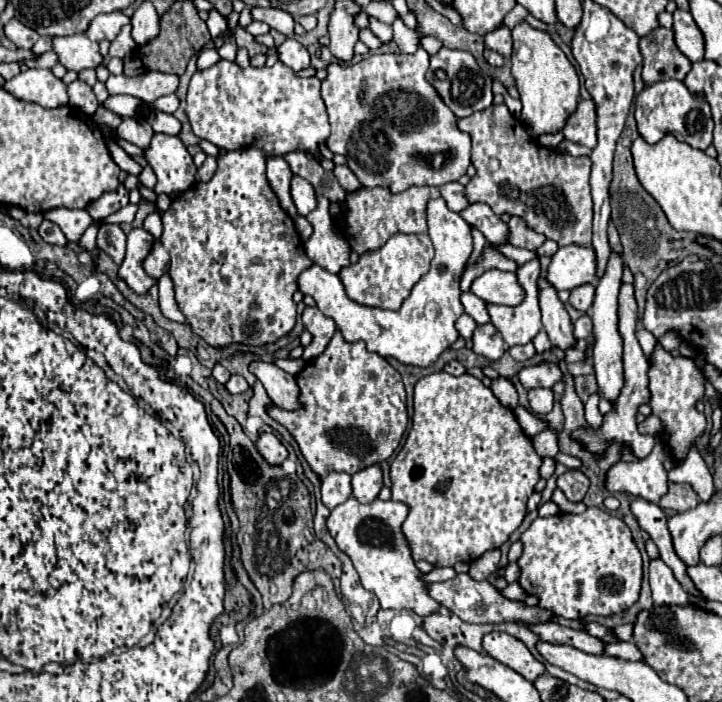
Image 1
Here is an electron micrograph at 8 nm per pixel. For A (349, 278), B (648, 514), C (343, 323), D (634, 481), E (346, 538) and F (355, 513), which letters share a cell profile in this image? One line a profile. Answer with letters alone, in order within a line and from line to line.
A
B
C
D
E F

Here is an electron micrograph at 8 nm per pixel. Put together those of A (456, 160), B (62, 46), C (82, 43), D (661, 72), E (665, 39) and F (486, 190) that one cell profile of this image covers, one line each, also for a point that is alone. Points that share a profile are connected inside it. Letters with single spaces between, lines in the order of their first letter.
A
B C
D E
F

